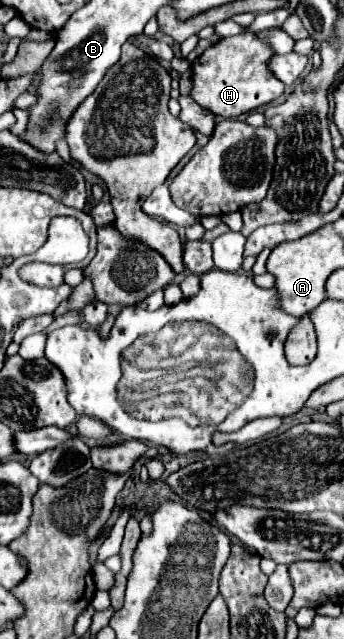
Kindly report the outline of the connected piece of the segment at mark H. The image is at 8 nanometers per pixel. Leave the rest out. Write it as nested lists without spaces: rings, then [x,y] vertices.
[[[252,32],[222,38],[194,62],[194,88],[190,96],[200,106],[208,108],[210,112],[222,118],[236,118],[254,108],[270,104],[284,92],[284,84],[278,82],[278,78],[274,78],[274,74],[270,74],[266,66],[270,58],[272,50],[262,44]]]

